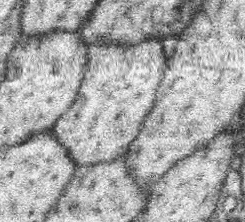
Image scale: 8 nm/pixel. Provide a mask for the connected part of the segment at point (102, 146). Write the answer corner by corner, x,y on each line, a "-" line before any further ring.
159,38
136,44
114,44
103,39
97,45
91,44
88,55
87,73
77,99
53,128
79,165
115,159
127,151
129,143
139,135
143,119
153,109
159,81
167,69

